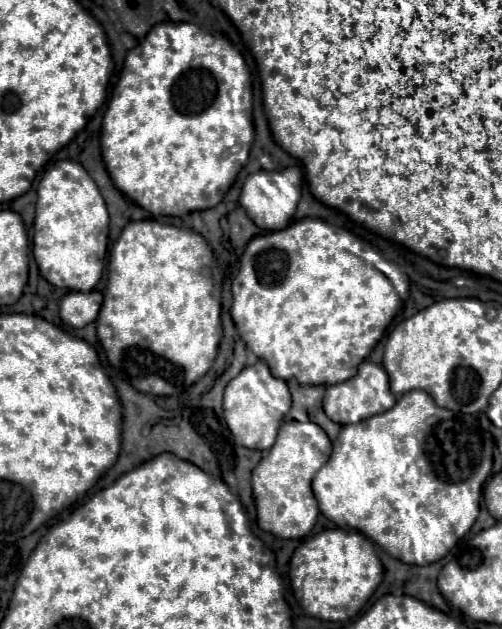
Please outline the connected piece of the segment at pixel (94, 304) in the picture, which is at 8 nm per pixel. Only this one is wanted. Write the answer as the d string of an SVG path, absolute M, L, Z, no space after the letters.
M69 292L61 300L61 320L73 328L83 328L99 314L103 296L101 292Z

